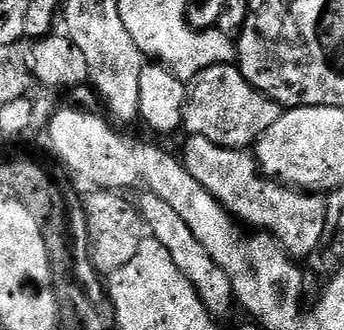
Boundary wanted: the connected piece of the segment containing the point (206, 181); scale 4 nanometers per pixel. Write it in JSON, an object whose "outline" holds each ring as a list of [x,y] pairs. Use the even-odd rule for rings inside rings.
{"outline":[[[189,136],[187,140],[182,152],[186,171],[190,171],[190,175],[202,183],[202,187],[217,197],[237,222],[245,226],[253,225],[253,230],[272,234],[293,258],[308,259],[319,250],[326,231],[328,210],[327,200],[321,194],[293,189],[279,180],[264,176],[251,152],[228,149],[205,137]]]}

